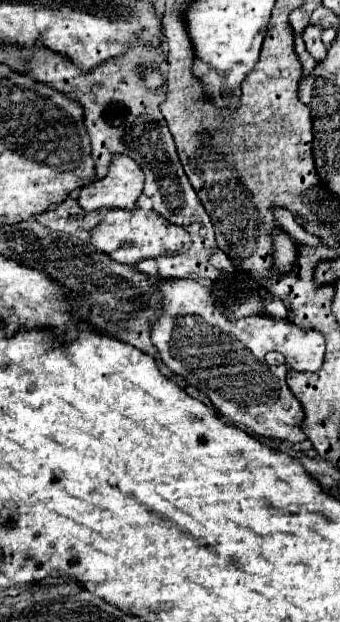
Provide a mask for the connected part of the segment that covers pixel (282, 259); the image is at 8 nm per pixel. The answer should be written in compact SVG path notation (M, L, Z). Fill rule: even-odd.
M276 228L272 232L272 242L274 242L274 252L272 252L272 270L276 268L278 272L290 272L296 258L298 258L298 246L286 238L286 232L282 228Z

